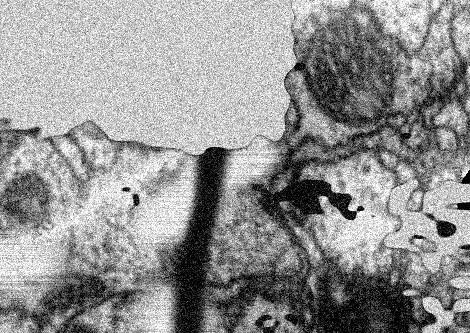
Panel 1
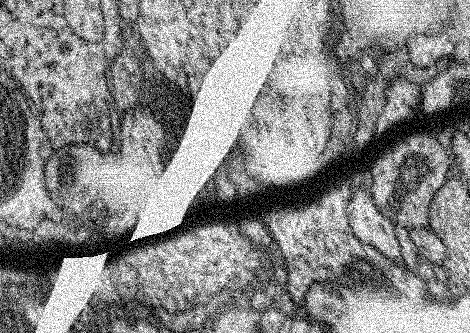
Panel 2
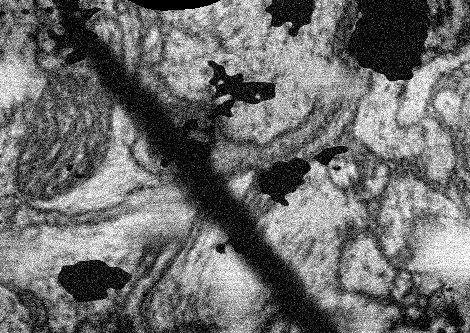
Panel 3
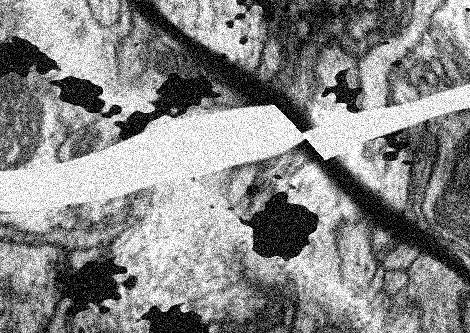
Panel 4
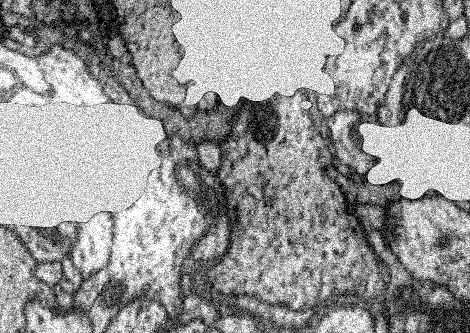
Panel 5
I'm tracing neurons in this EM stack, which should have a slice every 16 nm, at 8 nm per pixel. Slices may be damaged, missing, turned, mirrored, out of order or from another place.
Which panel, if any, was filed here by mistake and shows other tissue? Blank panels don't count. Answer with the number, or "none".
none

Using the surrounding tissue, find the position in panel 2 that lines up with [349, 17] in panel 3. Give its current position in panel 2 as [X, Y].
[336, 33]

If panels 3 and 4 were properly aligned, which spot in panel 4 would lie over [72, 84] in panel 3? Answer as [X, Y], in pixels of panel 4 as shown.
[8, 87]

